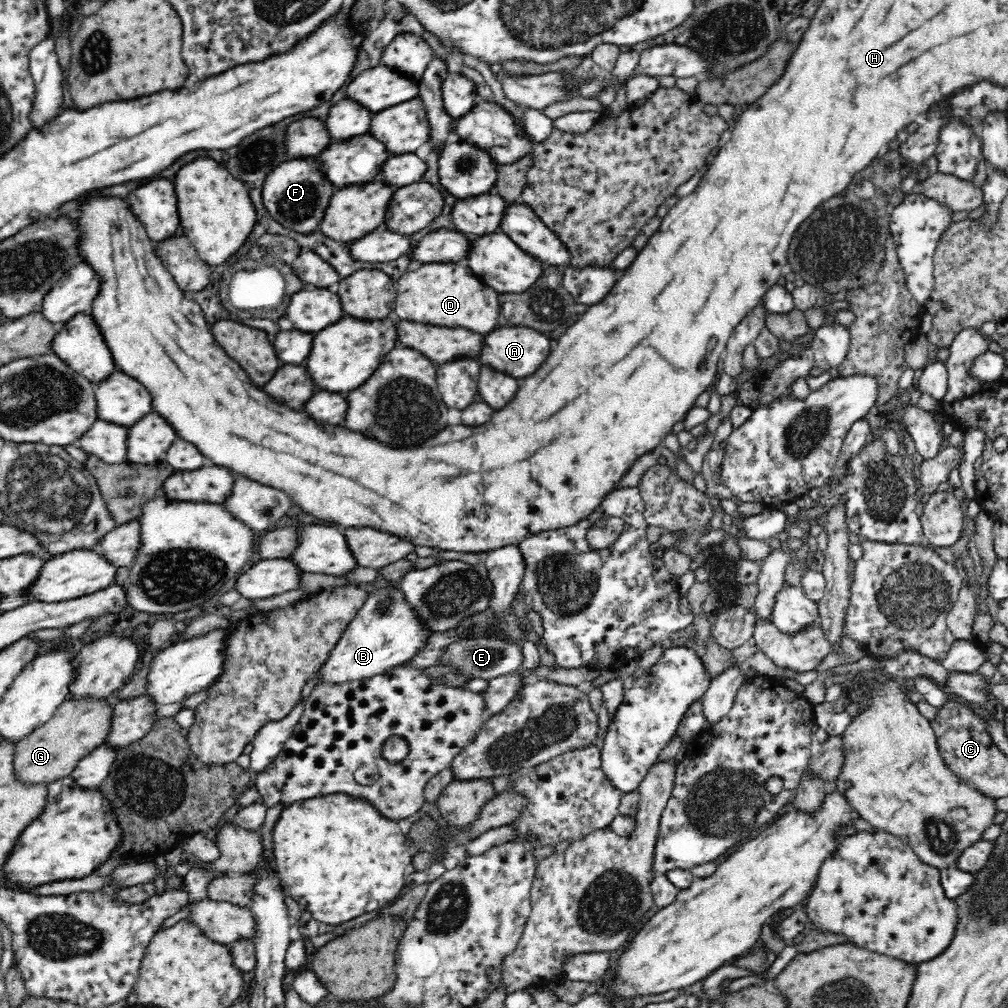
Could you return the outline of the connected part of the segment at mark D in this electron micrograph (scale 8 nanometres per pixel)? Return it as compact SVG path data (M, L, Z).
M433 262L404 274L395 284L398 292L396 312L402 320L414 320L432 326L468 328L478 334L498 328L498 292L482 284L468 266Z

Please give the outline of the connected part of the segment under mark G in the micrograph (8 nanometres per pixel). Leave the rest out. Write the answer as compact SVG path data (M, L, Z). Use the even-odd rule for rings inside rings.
M67 698L48 722L15 745L13 766L16 768L17 778L22 778L22 783L52 784L68 777L82 758L105 742L110 730L110 720L112 708L106 702Z

